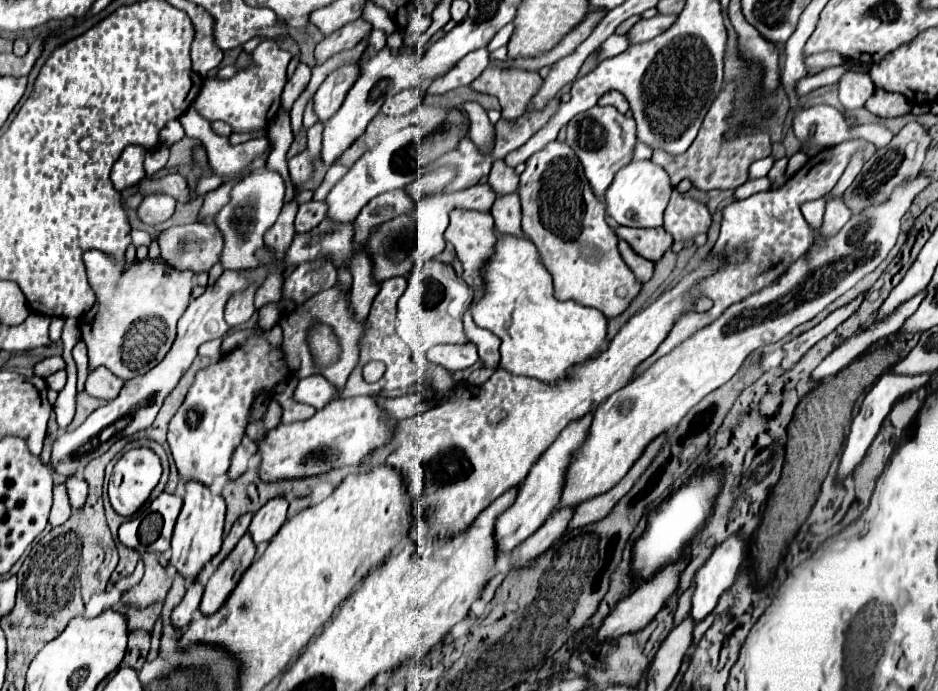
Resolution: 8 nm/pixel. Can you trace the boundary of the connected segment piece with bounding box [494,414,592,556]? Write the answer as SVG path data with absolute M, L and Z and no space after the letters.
M592 414L584 416L580 422L572 422L572 426L566 426L566 430L560 434L560 438L556 438L556 442L540 456L540 462L536 462L536 466L532 466L532 474L528 474L528 478L518 486L516 500L510 504L510 508L506 512L502 512L498 516L498 520L494 524L494 542L496 542L498 556L502 556L502 554L510 552L512 548L516 548L518 544L522 544L528 536L532 536L548 520L548 516L552 514L552 508L560 500L560 490L564 484L566 466L572 460L572 452L584 444L590 422L592 422Z

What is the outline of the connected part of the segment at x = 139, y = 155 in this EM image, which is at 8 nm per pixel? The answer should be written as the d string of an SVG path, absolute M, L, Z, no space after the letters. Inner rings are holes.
M128 146L124 154L118 158L118 162L112 168L112 184L116 190L126 190L138 184L146 172L144 172L144 154L140 146Z

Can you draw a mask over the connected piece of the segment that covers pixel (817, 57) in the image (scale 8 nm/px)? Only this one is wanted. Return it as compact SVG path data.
M820 52L820 54L810 54L806 58L806 66L822 66L822 68L830 68L830 66L840 66L844 64L844 58L836 52Z

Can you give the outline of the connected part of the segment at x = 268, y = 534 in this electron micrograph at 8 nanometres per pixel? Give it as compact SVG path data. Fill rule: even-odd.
M274 498L264 506L264 510L258 510L254 514L248 534L256 546L262 542L268 544L276 536L276 530L280 530L280 526L286 520L286 508L288 508L288 500Z

